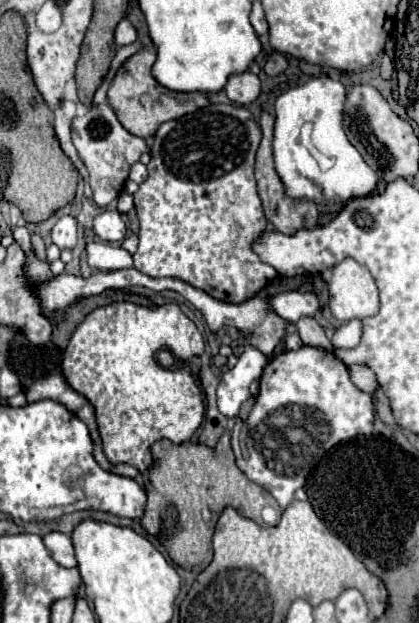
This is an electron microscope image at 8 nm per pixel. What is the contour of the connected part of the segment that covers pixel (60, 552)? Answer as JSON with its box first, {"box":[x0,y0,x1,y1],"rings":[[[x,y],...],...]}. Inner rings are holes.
{"box":[43,531,77,567],"rings":[[[51,531],[43,537],[43,543],[47,547],[47,551],[51,553],[51,557],[63,565],[63,567],[77,567],[75,561],[75,551],[73,551],[73,543],[71,537],[59,531]]]}

